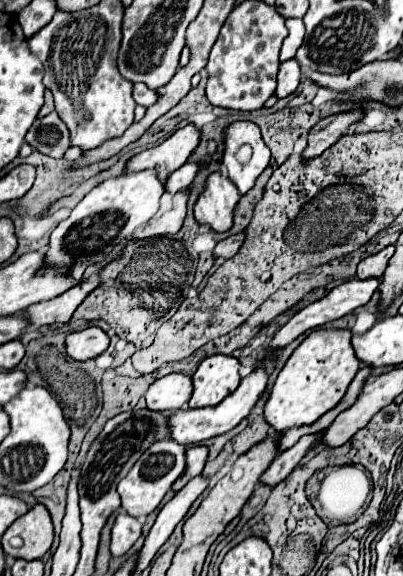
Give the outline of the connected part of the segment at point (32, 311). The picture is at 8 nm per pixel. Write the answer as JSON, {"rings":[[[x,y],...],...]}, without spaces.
{"rings":[[[91,278],[89,282],[81,282],[73,288],[69,288],[65,294],[53,298],[53,300],[45,300],[41,304],[33,304],[31,308],[27,308],[29,318],[33,318],[31,324],[37,326],[45,326],[45,324],[67,324],[73,316],[73,312],[77,310],[77,306],[101,284],[101,278]]]}

